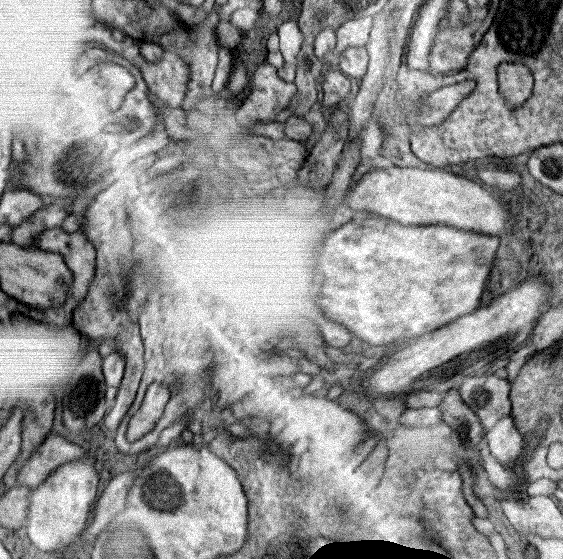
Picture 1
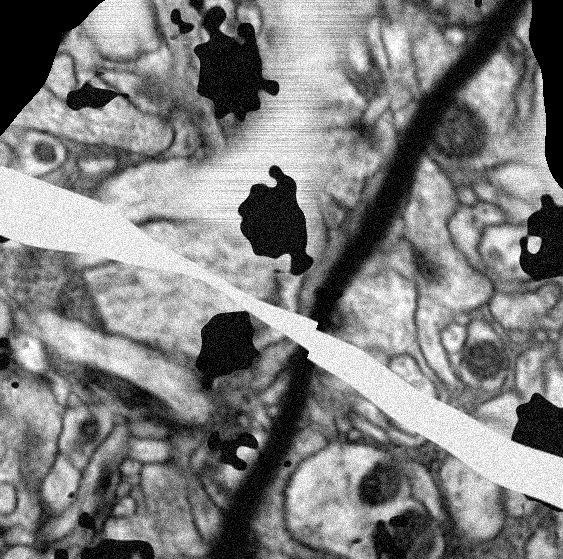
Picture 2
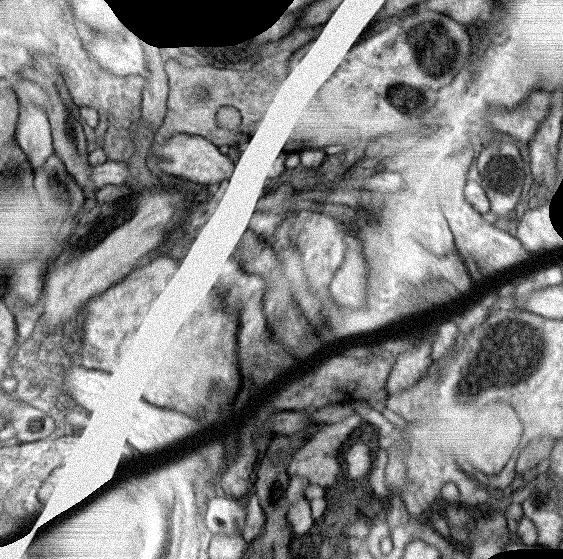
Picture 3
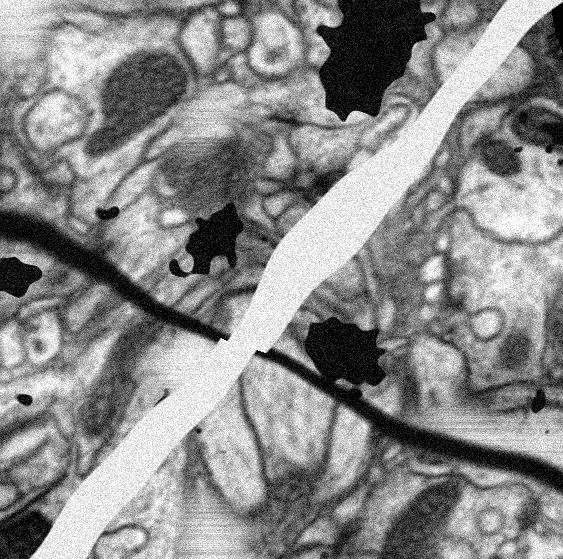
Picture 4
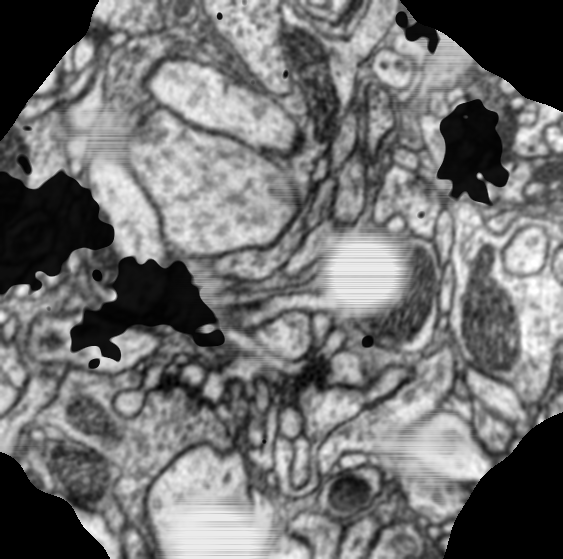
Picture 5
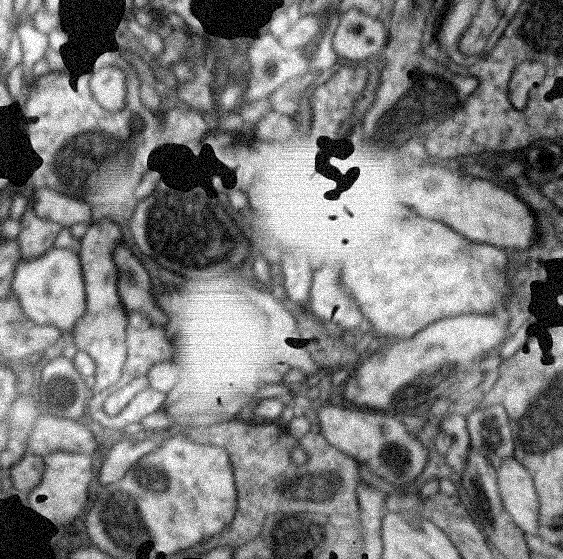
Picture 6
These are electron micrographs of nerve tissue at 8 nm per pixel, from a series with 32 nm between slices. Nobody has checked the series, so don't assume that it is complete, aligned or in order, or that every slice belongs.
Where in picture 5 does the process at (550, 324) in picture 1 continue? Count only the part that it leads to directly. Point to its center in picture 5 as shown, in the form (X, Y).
(77, 144)

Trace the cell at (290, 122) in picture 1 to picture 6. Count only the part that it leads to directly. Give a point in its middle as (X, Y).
(275, 125)

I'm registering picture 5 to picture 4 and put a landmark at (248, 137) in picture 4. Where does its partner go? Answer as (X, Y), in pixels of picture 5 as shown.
(392, 357)

